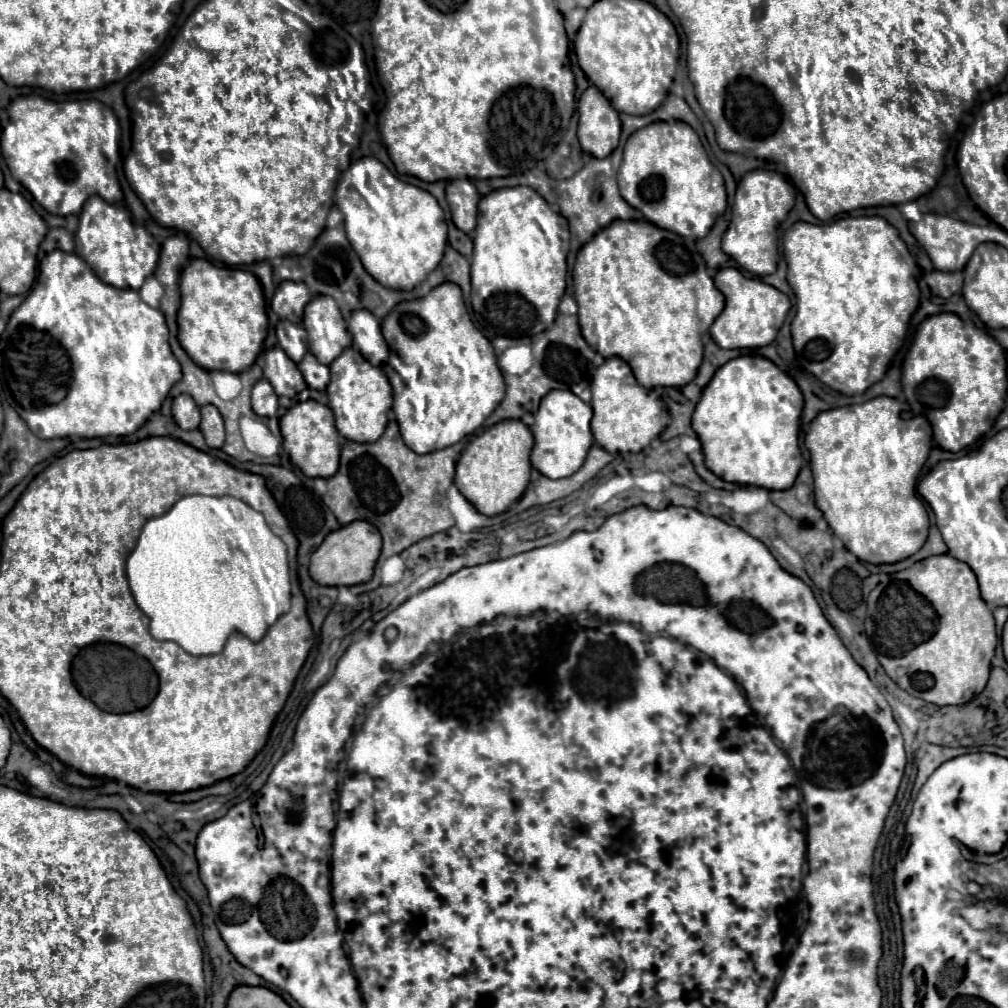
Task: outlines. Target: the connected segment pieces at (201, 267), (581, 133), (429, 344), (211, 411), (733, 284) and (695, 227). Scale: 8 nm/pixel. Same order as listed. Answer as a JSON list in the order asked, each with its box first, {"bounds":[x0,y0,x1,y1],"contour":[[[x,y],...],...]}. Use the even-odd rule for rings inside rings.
[{"bounds":[177,259,267,373],"contour":[[[191,259],[191,263],[181,273],[179,291],[181,291],[181,305],[177,313],[177,325],[179,325],[177,337],[187,355],[207,371],[241,373],[247,367],[251,367],[262,352],[263,342],[267,337],[267,311],[259,279],[243,269],[217,267],[207,259]]]},{"bounds":[577,85,621,159],"contour":[[[589,85],[579,97],[579,127],[577,137],[585,153],[605,159],[619,145],[621,121],[619,113],[609,105],[605,95]]]},{"bounds":[381,283,505,453],"contour":[[[443,283],[423,299],[399,303],[385,317],[381,329],[391,347],[389,361],[383,365],[383,371],[393,388],[392,411],[409,449],[417,453],[429,453],[461,441],[465,435],[481,427],[481,423],[505,397],[505,381],[497,367],[495,351],[471,323],[463,305],[461,289],[455,283]]]},{"bounds":[201,405,225,447],"contour":[[[213,405],[201,407],[201,433],[205,435],[205,443],[209,447],[221,447],[225,441],[225,427],[223,427],[223,417]]]},{"bounds":[711,267,791,349],"contour":[[[727,267],[715,275],[715,287],[725,295],[725,309],[711,325],[711,337],[721,349],[755,349],[771,345],[781,329],[787,311],[791,309],[791,301],[785,293],[775,287],[745,277],[739,269]]]},{"bounds":[617,121,727,239],"contour":[[[657,121],[651,123],[647,127],[637,129],[625,143],[625,153],[623,153],[623,161],[617,173],[617,183],[619,183],[619,191],[623,195],[623,199],[639,209],[647,221],[651,221],[653,225],[673,231],[681,237],[691,237],[691,239],[703,239],[715,219],[719,215],[725,213],[727,209],[727,195],[725,195],[725,183],[723,177],[719,173],[719,169],[709,161],[699,135],[683,121],[677,123],[665,123],[665,121]]]}]

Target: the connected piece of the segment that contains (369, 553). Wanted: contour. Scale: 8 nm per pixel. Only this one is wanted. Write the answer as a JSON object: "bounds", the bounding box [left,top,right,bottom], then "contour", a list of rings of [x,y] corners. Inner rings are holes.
{"bounds":[309,521,381,587],"contour":[[[353,521],[325,537],[321,547],[311,555],[309,563],[309,575],[313,581],[319,585],[329,585],[329,587],[339,587],[339,585],[357,585],[357,583],[367,583],[373,577],[373,567],[375,561],[381,553],[381,533],[377,527],[365,521]]]}

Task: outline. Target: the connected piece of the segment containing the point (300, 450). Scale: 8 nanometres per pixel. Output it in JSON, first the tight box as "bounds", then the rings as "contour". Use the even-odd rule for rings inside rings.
{"bounds":[279,399,339,477],"contour":[[[313,399],[293,405],[279,421],[283,435],[283,449],[291,457],[291,461],[307,475],[307,477],[331,477],[339,467],[339,433],[335,429],[333,411],[327,405],[321,405]]]}

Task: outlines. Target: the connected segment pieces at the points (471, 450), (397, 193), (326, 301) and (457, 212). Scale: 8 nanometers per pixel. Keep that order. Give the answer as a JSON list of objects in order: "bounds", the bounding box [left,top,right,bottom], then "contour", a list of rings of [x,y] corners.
[{"bounds":[455,419,533,515],"contour":[[[507,419],[477,435],[461,453],[457,461],[455,485],[467,501],[483,515],[499,515],[507,511],[525,491],[531,475],[529,453],[533,449],[533,435],[529,427],[517,419]]]},{"bounds":[335,157,447,291],"contour":[[[363,157],[341,175],[335,203],[345,219],[345,233],[365,271],[383,287],[411,291],[443,259],[447,223],[437,199],[415,185],[397,179],[379,159]]]},{"bounds":[303,295,351,365],"contour":[[[317,295],[305,307],[303,327],[307,329],[307,347],[321,359],[321,363],[331,365],[345,347],[351,345],[351,335],[345,327],[345,319],[335,303],[327,295]]]},{"bounds":[447,179,479,233],"contour":[[[453,179],[447,183],[447,203],[453,215],[453,223],[471,233],[477,225],[477,203],[479,193],[469,179]]]}]

